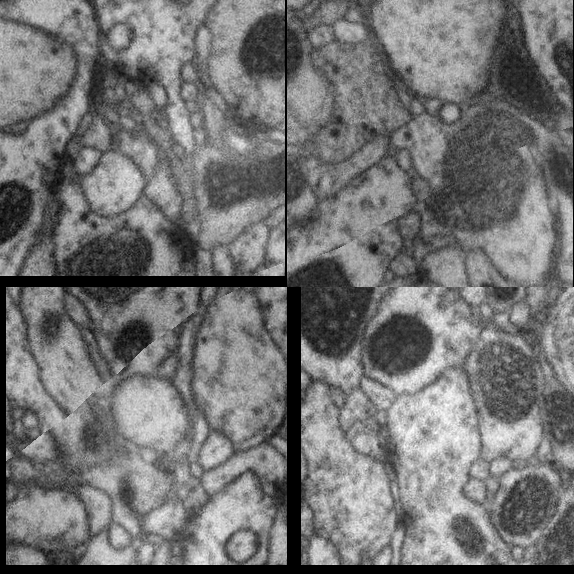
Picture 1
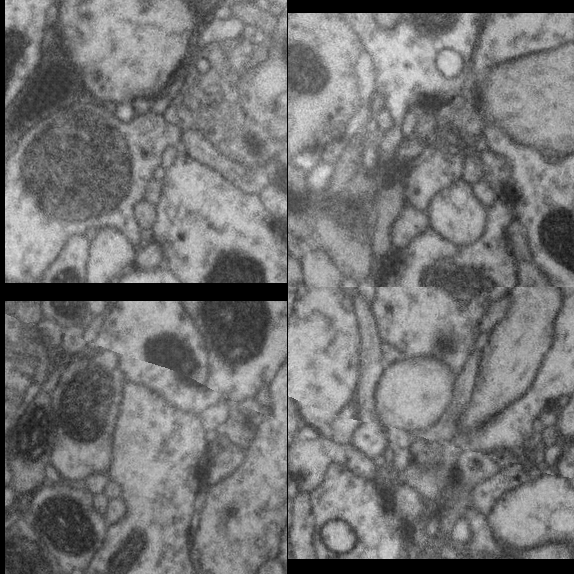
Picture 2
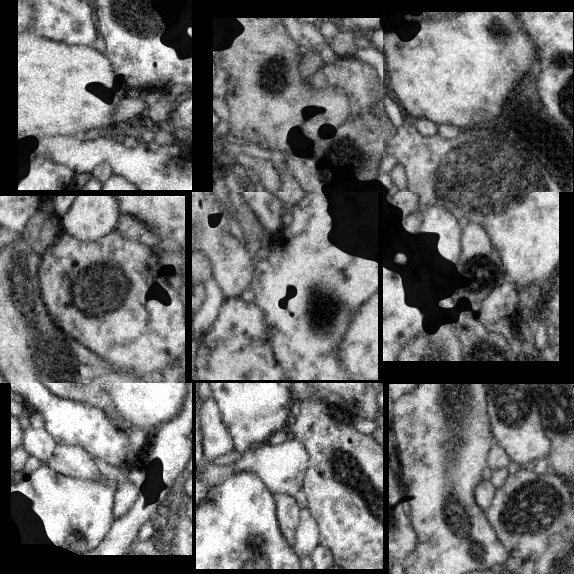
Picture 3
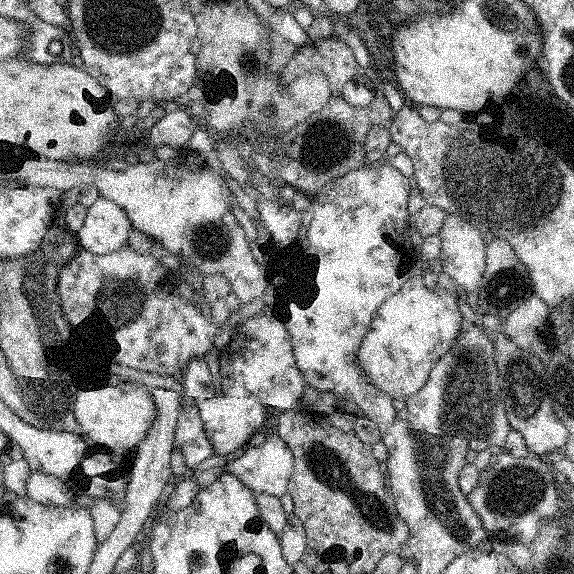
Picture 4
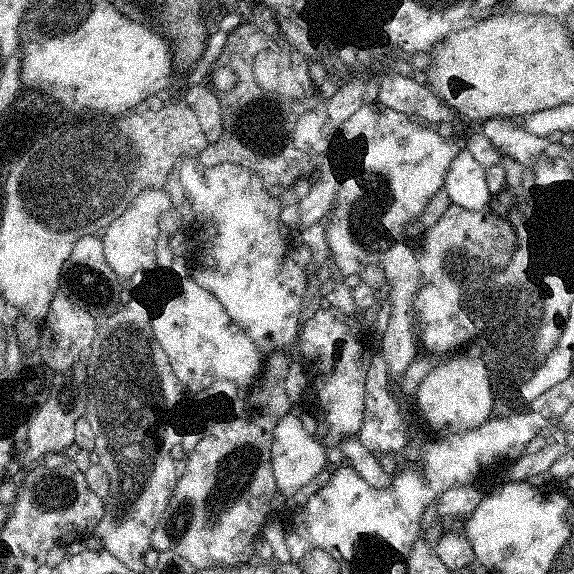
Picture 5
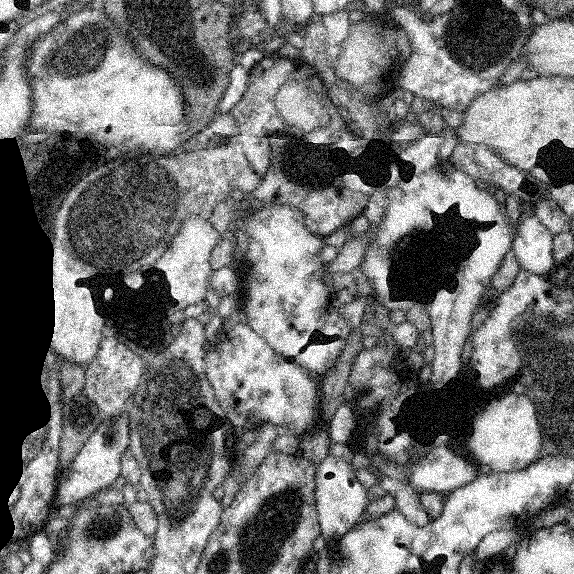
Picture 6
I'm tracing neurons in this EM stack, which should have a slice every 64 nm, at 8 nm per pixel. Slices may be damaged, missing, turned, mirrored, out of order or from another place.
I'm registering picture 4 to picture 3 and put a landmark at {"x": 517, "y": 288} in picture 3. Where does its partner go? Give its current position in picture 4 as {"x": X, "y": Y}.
{"x": 546, "y": 300}

